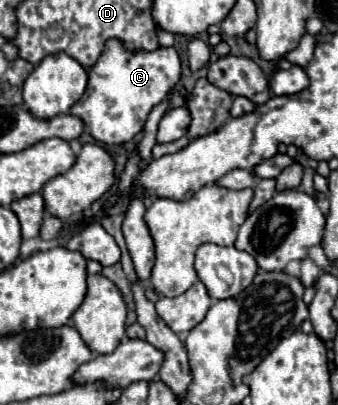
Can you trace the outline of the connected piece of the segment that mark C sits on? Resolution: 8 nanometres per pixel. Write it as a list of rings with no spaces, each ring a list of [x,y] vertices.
[[[108,41],[100,61],[88,73],[88,87],[70,113],[82,117],[88,133],[100,143],[120,145],[144,129],[150,111],[162,103],[178,85],[182,75],[180,57],[174,47],[158,47],[152,53],[130,53],[120,41]]]

